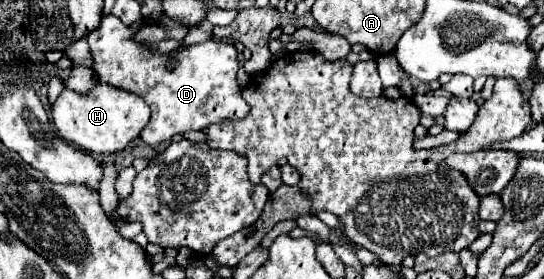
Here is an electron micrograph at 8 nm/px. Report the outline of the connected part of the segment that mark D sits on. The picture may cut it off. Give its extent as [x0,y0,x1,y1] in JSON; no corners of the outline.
[87,16,249,146]

